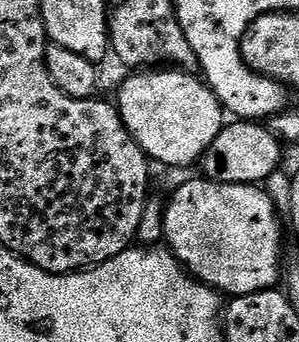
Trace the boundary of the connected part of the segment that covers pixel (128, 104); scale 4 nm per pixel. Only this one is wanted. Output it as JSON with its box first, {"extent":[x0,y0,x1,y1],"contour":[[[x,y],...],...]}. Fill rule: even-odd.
{"extent":[117,69,225,167],"contour":[[[143,69],[138,73],[131,73],[127,80],[123,83],[123,88],[119,91],[119,99],[117,98],[117,106],[119,108],[119,116],[123,118],[123,123],[127,126],[127,131],[137,141],[137,145],[147,154],[148,160],[164,163],[167,167],[187,167],[190,163],[198,164],[202,160],[203,155],[209,149],[209,145],[213,145],[213,141],[217,141],[217,133],[221,133],[221,129],[225,125],[225,112],[223,106],[219,103],[219,98],[215,96],[210,87],[202,78],[196,77],[194,74],[178,69]]]}

